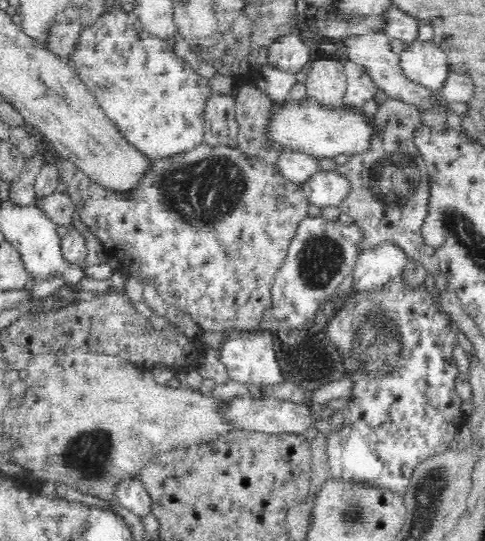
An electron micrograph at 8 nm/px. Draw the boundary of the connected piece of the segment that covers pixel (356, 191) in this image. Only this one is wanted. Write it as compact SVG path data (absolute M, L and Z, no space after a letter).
M388 97L380 104L372 118L374 130L369 138L369 147L361 153L350 154L345 164L336 166L337 174L343 176L348 183L347 195L337 204L337 207L342 211L344 218L354 220L364 229L362 248L374 249L380 244L393 244L406 255L408 260L414 260L416 264L425 267L427 272L430 272L430 276L438 276L441 270L435 251L424 244L421 235L429 197L429 176L421 154L413 146L412 135L414 128L422 126L422 123L419 108L416 105L405 103L394 97Z

